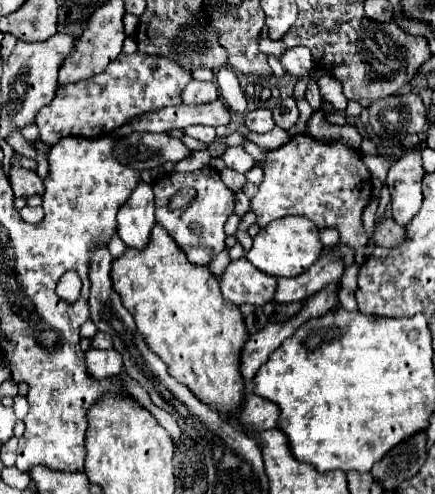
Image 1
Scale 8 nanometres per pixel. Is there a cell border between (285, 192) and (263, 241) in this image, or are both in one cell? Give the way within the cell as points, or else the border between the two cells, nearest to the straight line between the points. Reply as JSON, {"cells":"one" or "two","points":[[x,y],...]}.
{"cells":"two","points":[[259,227],[267,226],[278,218],[303,216],[311,220],[319,228],[319,231]]}

